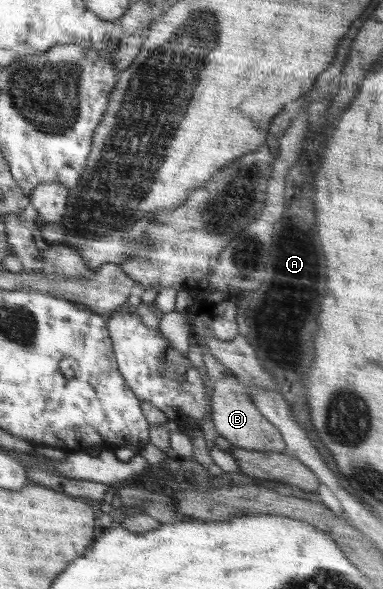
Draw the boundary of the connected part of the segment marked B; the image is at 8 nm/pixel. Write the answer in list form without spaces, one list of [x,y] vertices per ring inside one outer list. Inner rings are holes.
[[[234,375],[223,376],[217,381],[212,380],[215,392],[212,399],[212,417],[217,434],[225,437],[231,445],[246,450],[260,452],[285,452],[286,441],[279,432],[278,426],[270,423],[253,404],[246,392],[245,385]]]

